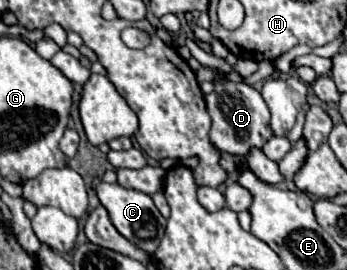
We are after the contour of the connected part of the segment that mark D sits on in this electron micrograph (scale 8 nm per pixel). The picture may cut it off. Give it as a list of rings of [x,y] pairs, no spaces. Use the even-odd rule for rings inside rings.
[[[214,70],[218,76],[214,78],[214,92],[206,94],[206,108],[212,118],[210,142],[218,152],[226,152],[232,156],[246,158],[250,148],[262,148],[274,134],[270,128],[270,112],[262,98],[262,94],[248,84],[234,84],[226,78],[226,72]]]

